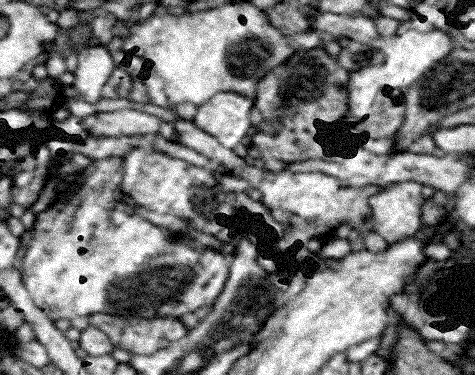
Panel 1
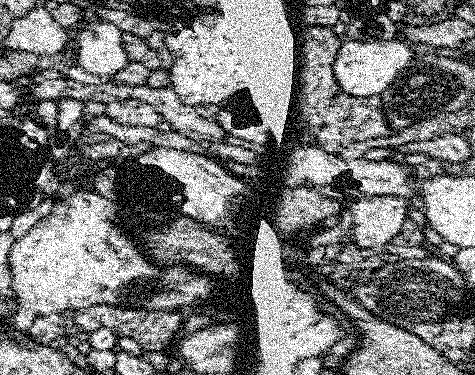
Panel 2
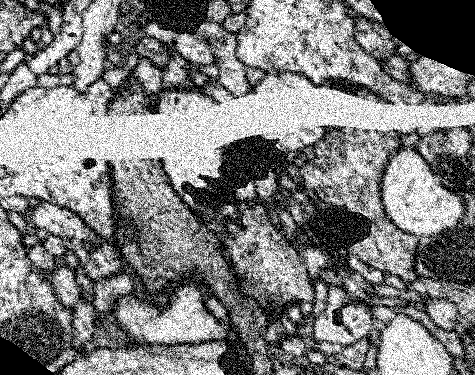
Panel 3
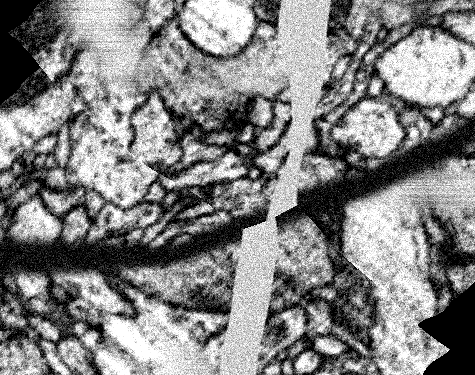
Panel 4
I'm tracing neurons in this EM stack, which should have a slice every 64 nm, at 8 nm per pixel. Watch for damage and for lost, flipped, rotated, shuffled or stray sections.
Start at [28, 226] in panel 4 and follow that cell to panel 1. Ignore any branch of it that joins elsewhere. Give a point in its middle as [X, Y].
[94, 69]

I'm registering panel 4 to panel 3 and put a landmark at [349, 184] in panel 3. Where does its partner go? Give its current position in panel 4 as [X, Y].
[211, 82]

